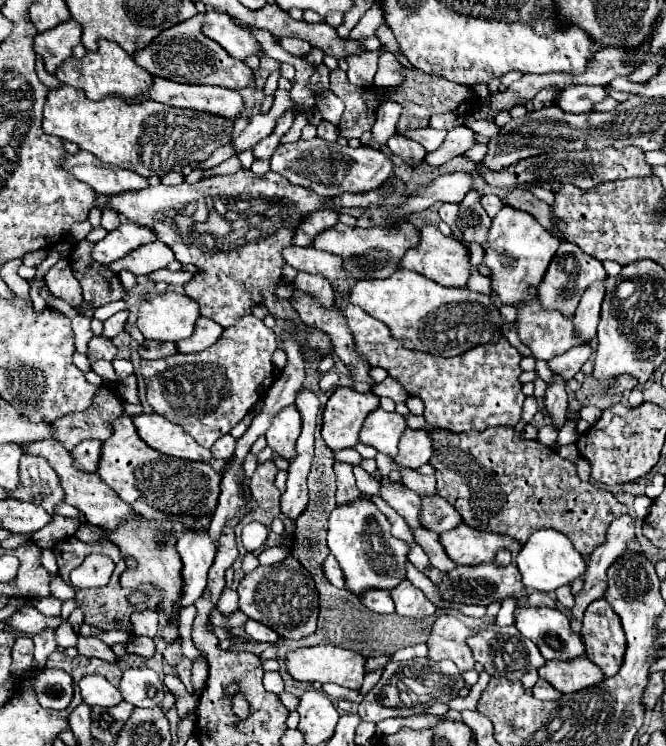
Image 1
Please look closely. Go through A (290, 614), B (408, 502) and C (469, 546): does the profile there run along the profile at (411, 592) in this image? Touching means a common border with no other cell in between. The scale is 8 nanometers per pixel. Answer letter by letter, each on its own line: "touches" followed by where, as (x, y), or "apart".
A: apart
B: apart
C: apart

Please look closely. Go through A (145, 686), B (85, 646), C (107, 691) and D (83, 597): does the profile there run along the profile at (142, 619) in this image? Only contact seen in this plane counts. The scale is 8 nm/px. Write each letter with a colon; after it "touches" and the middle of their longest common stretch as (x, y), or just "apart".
A: apart
B: apart
C: apart
D: touches (130, 622)

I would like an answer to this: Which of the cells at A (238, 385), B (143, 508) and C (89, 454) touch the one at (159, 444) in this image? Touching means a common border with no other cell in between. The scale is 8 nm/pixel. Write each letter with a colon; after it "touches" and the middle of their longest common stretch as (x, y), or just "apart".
A: touches (183, 429)
B: touches (161, 451)
C: apart

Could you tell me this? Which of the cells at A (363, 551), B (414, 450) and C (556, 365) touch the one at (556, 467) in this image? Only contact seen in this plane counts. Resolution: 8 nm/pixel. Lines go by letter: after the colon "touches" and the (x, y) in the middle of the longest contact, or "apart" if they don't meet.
A: apart
B: touches (433, 445)
C: apart

